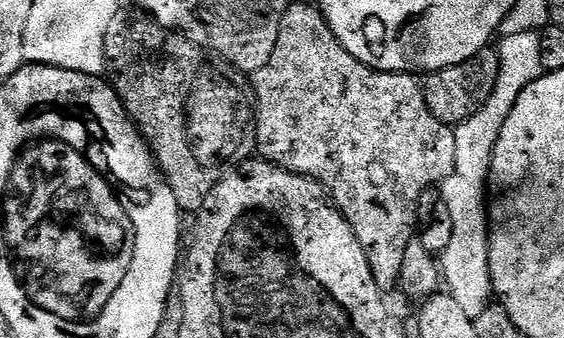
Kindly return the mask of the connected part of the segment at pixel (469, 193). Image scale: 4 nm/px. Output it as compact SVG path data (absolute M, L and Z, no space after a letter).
M537 31L512 34L501 37L496 51L500 62L500 74L488 102L472 118L454 128L456 138L456 166L452 174L440 186L444 212L450 215L450 237L446 249L440 252L440 271L445 291L468 314L477 320L484 310L491 307L494 287L490 277L490 221L488 219L488 185L490 183L490 163L500 130L516 106L516 98L533 80L543 75L540 58L541 35Z

